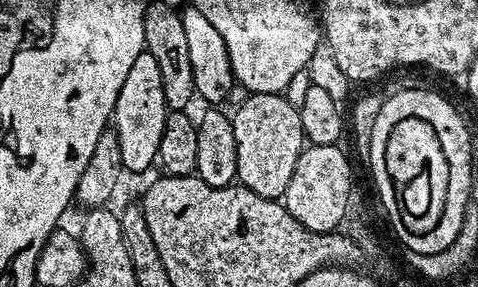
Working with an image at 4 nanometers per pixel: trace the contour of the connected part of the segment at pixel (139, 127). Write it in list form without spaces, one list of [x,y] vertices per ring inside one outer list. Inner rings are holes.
[[[143,51],[136,58],[124,87],[120,90],[112,115],[112,128],[117,132],[123,169],[127,172],[144,172],[153,167],[157,159],[160,137],[167,116],[160,68],[152,55]]]

